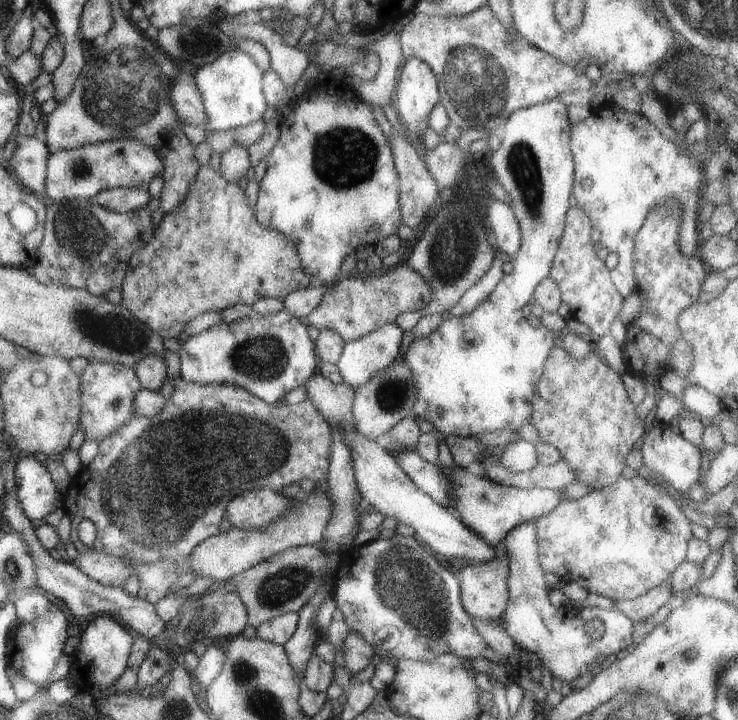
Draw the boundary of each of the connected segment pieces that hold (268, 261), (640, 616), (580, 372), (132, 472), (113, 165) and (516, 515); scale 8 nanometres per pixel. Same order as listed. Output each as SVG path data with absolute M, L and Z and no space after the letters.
M211 165L200 166L197 169L195 180L191 185L187 196L180 202L171 212L163 214L161 223L157 230L152 234L151 240L140 249L137 249L127 260L126 271L122 278L121 284L118 286L121 293L120 305L127 309L139 322L146 324L153 332L156 332L163 338L180 339L184 336L183 328L185 324L199 316L199 312L219 312L223 308L229 308L233 304L252 305L259 298L276 298L282 301L287 294L297 289L305 288L311 284L312 280L308 277L300 267L298 256L294 246L275 229L263 228L254 217L254 212L247 205L243 186L238 183L227 182L217 171L213 170Z
M663 580L661 584L647 590L647 592L638 598L629 601L619 600L613 602L611 610L619 612L631 623L643 623L643 620L647 620L657 608L668 602L671 596L671 584L667 580Z
M558 340L548 352L543 374L535 385L530 401L532 413L529 423L538 431L541 442L559 451L561 459L573 471L573 481L581 482L592 490L613 484L621 478L625 457L639 443L648 425L648 421L637 416L636 406L629 401L620 375L611 370L594 349L587 356L576 359L561 348Z
M183 379L171 383L173 393L165 399L163 408L155 416L135 415L119 431L101 439L94 458L70 477L66 490L61 494L61 507L70 520L70 548L81 550L76 528L81 520L87 518L97 528L90 546L92 550L119 555L133 566L147 566L155 564L157 559L171 559L181 572L165 596L181 594L195 580L195 576L187 572L184 560L199 542L218 532L231 497L245 492L247 488L251 490L261 486L281 491L283 486L301 478L307 478L317 486L325 485L330 447L330 428L307 399L294 405L283 402L276 406L230 384L211 386Z
M131 137L104 140L77 148L52 152L47 159L42 198L46 201L63 199L87 200L107 189L147 188L155 175L161 176L162 160L158 152L140 140Z
M438 465L448 478L448 506L453 508L457 518L467 529L471 529L493 548L505 538L510 528L533 519L537 520L542 514L555 508L555 505L563 499L562 493L557 489L508 487L485 477L475 477L456 465L451 469Z

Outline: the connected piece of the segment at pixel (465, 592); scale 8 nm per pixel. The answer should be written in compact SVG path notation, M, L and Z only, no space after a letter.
M506 552L501 559L491 559L490 561L469 563L457 572L459 578L459 598L461 606L469 616L475 618L499 621L500 616L505 610L508 592L506 587L506 578L509 570L509 562L506 558Z

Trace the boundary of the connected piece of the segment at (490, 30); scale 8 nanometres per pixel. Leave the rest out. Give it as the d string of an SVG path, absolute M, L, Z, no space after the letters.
M486 4L461 16L410 14L409 22L398 37L405 59L417 57L433 71L438 82L438 100L446 110L448 124L462 129L483 130L494 137L514 110L555 99L565 90L593 90L594 81L587 79L584 73L529 44L518 33L512 35Z

